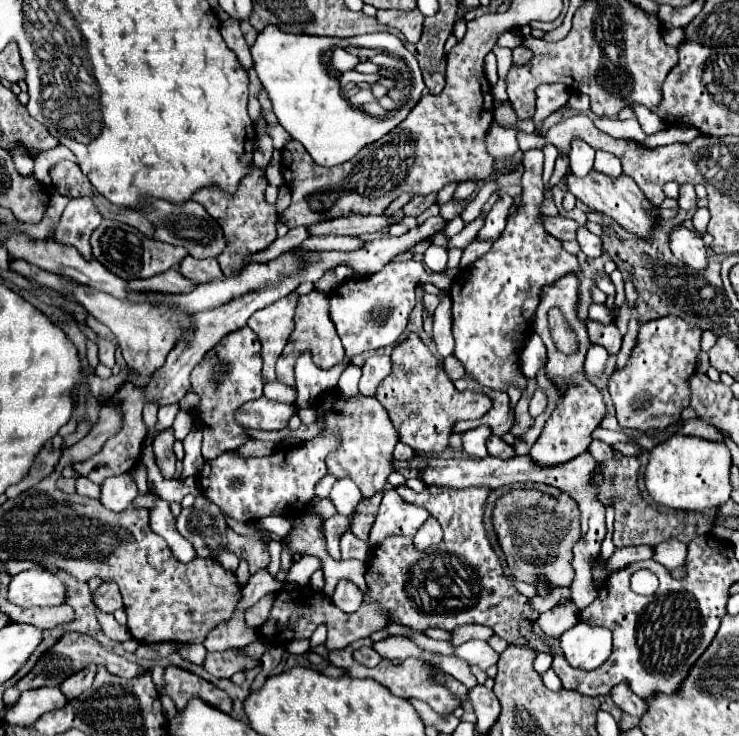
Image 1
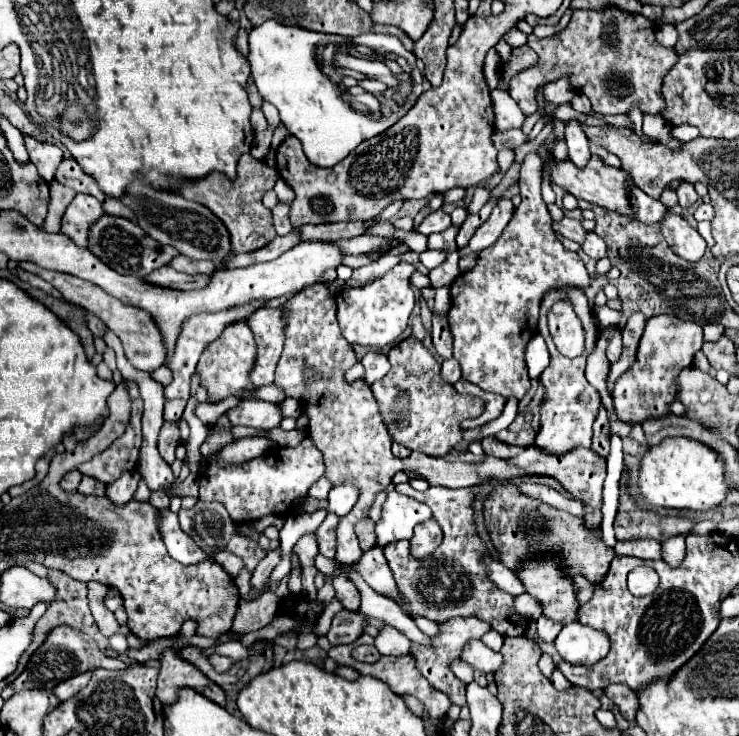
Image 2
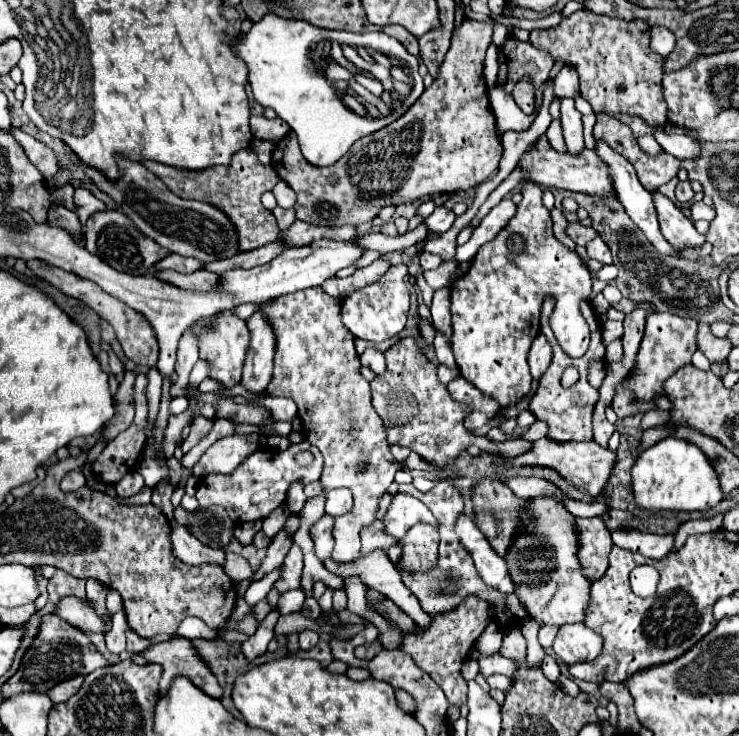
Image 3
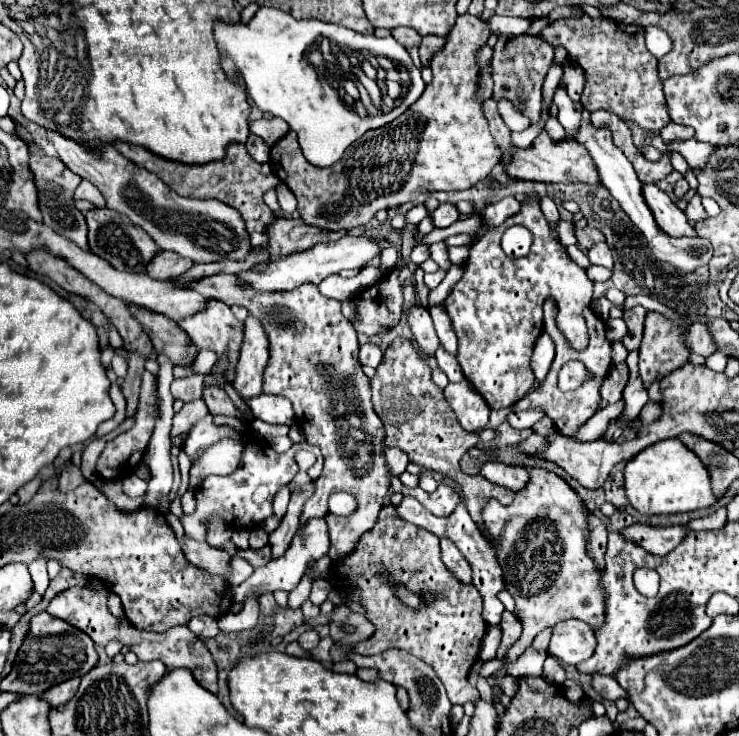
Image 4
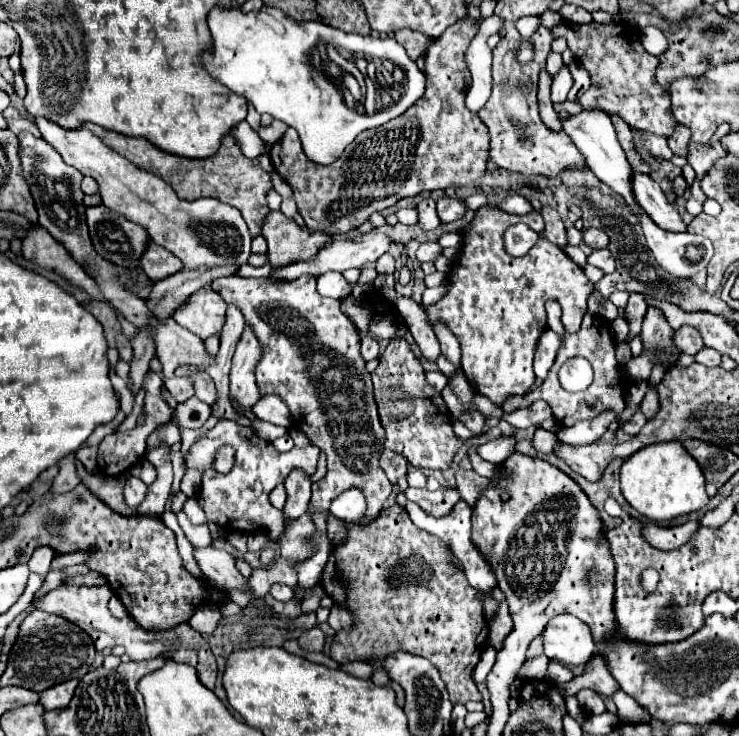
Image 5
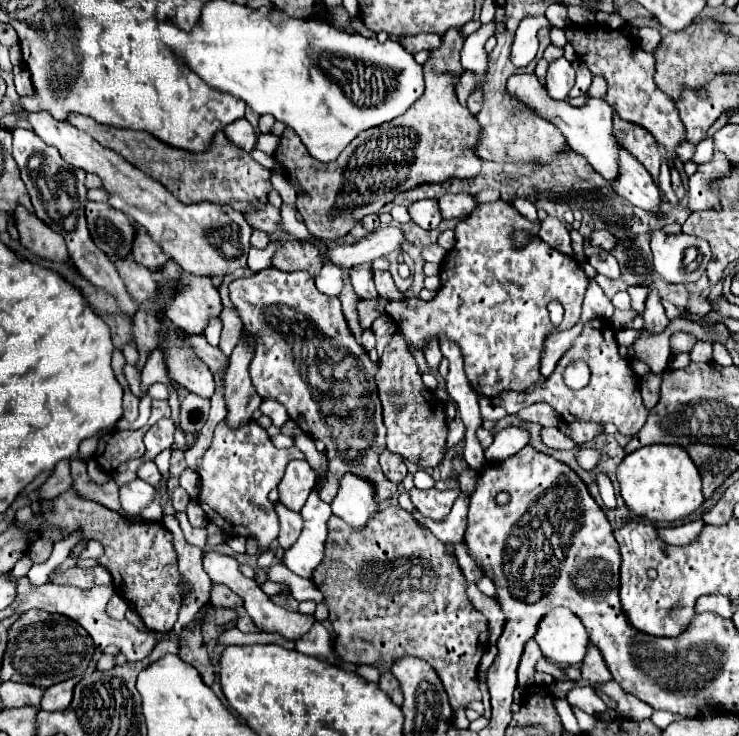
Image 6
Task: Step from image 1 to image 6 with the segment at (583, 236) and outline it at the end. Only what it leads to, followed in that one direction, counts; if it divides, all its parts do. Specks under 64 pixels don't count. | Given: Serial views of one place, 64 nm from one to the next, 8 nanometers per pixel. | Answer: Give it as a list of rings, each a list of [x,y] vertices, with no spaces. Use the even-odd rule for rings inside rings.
[[[600,252],[596,256],[590,256],[588,262],[594,266],[594,270],[598,274],[604,274],[610,280],[618,280],[620,278],[620,266],[618,260],[610,254],[610,252]]]

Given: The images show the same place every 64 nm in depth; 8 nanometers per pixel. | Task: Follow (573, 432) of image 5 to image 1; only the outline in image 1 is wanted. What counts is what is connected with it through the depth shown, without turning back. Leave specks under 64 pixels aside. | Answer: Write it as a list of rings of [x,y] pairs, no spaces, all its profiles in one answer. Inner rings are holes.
[[[664,316],[664,318],[642,324],[636,346],[632,350],[632,356],[630,356],[626,368],[620,372],[614,372],[610,376],[610,384],[608,384],[620,426],[638,428],[642,432],[648,428],[664,430],[666,426],[674,424],[680,418],[680,410],[686,408],[690,402],[688,378],[696,372],[696,360],[698,360],[698,352],[700,352],[700,336],[702,336],[700,328],[686,324],[678,316]]]

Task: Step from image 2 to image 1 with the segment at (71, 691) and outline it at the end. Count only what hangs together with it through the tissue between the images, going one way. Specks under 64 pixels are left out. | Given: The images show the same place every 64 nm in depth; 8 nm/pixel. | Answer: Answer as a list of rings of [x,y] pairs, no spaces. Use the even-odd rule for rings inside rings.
[[[86,666],[82,672],[76,672],[74,676],[66,678],[62,684],[60,684],[60,690],[62,694],[72,700],[76,696],[80,696],[80,692],[88,690],[92,686],[92,678],[96,674],[96,666]]]

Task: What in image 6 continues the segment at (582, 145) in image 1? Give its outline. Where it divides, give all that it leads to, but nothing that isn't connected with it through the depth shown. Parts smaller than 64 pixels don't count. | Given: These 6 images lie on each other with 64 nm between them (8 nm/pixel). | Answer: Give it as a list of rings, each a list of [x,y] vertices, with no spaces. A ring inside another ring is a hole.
[[[560,56],[560,58],[556,58],[554,62],[548,64],[546,90],[552,98],[558,98],[558,100],[568,98],[568,92],[572,90],[574,82],[576,82],[576,72],[564,56]]]

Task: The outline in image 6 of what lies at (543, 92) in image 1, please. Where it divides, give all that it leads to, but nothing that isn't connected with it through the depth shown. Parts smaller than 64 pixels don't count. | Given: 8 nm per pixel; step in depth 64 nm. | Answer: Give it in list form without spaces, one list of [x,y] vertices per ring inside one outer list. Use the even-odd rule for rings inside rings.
[[[576,60],[574,68],[576,68],[576,84],[574,84],[572,92],[570,92],[570,98],[582,96],[586,92],[586,88],[590,86],[590,82],[592,82],[592,72],[588,70],[588,66],[582,64],[582,60]]]

